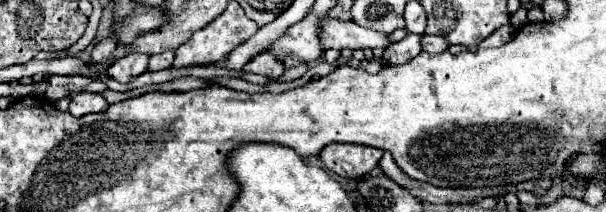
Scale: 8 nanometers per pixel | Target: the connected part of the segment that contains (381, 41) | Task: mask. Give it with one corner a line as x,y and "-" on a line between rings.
323,16
323,34
321,34
323,48
351,48
351,50
365,50
365,48
387,48
389,34
373,32
371,28
361,28
355,22
341,22

